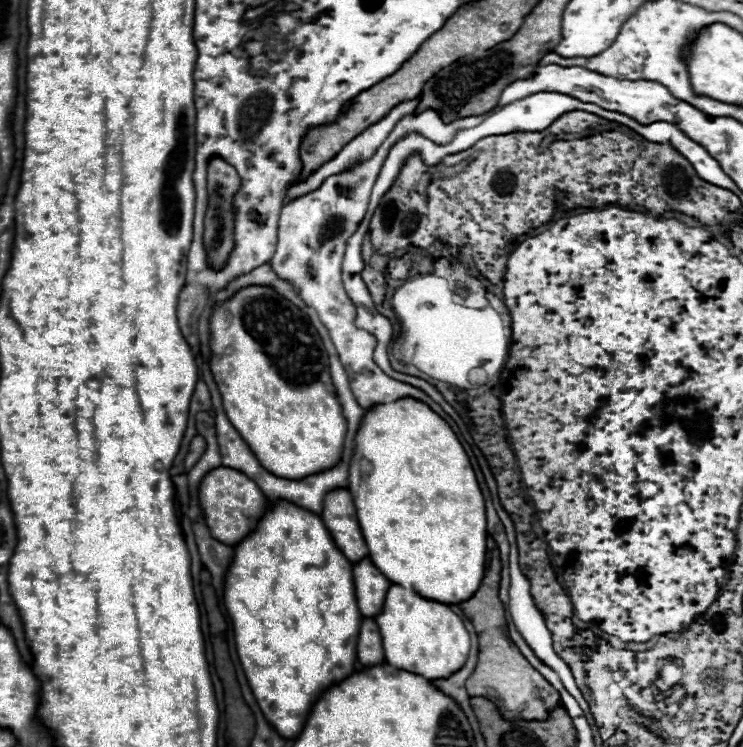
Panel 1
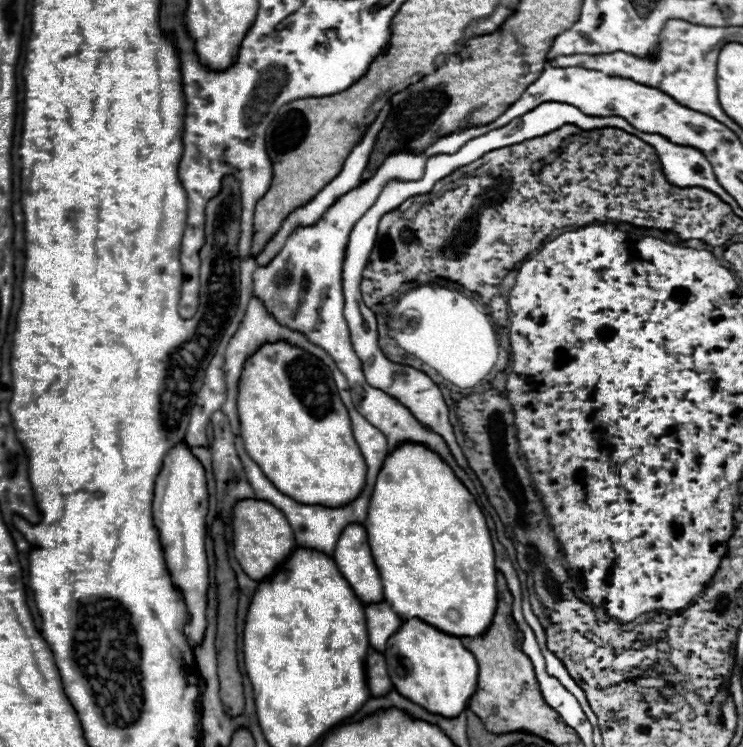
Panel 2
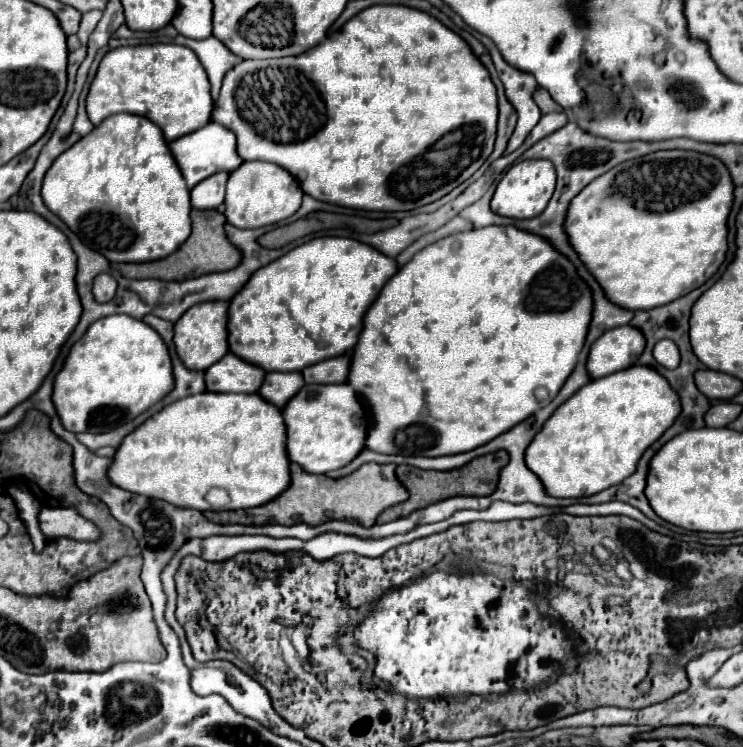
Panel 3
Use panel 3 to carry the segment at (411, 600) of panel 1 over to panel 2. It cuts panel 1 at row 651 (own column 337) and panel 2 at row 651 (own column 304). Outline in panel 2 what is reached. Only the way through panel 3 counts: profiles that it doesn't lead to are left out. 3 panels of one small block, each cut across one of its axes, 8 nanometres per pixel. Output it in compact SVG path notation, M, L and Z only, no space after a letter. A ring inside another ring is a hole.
M418 618L402 620L398 630L390 636L386 644L386 662L392 684L400 694L420 702L426 710L442 716L458 716L466 700L476 692L478 682L478 664L474 654L464 648L458 636L442 634L440 630L424 624Z

